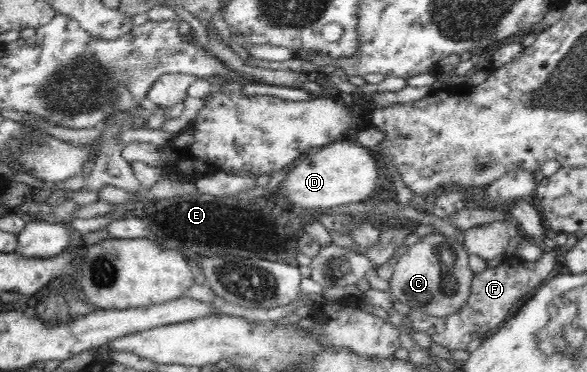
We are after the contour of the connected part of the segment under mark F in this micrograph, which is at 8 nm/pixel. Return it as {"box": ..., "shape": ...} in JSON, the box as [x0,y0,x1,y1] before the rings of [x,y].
{"box":[408,251,557,349],"shape":[[[551,251],[543,252],[536,262],[527,261],[517,255],[506,256],[497,267],[487,266],[482,272],[475,274],[471,281],[471,293],[465,305],[449,317],[433,317],[425,315],[422,310],[411,310],[408,313],[413,329],[423,331],[432,341],[448,348],[466,349],[468,343],[479,335],[488,335],[496,331],[505,319],[511,316],[513,305],[527,292],[539,287],[557,267],[557,257]]]}

